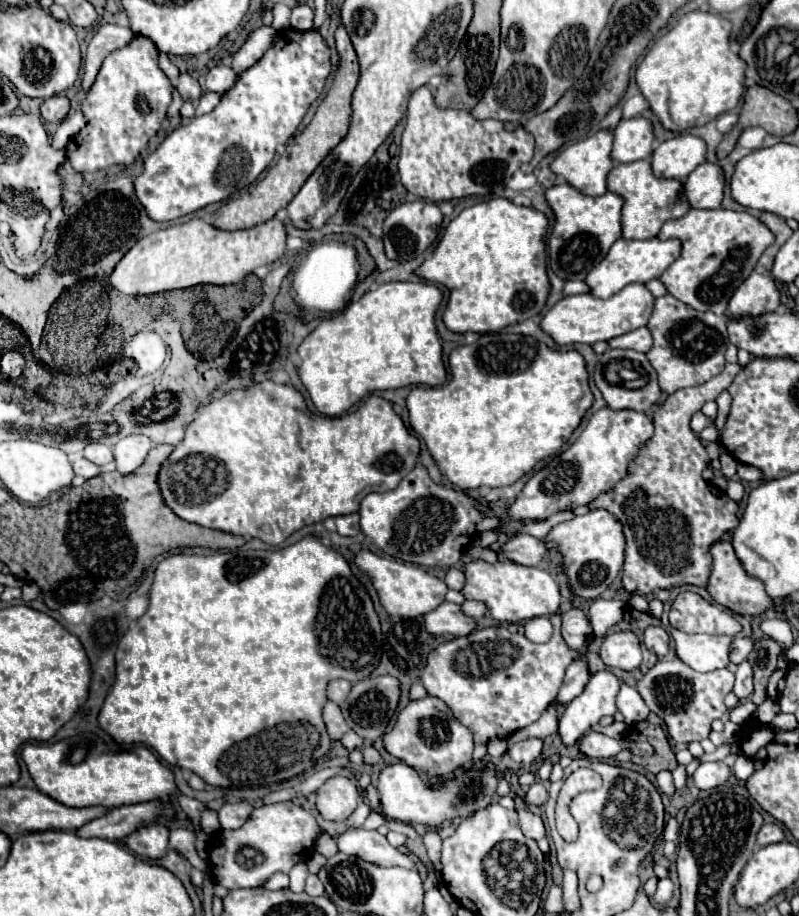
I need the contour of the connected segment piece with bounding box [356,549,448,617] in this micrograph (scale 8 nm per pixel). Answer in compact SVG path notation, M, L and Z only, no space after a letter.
M362 549L356 555L356 567L372 581L374 589L378 591L380 603L392 617L420 617L428 611L436 609L448 591L442 579L430 575L426 569L414 563L400 561L393 557L378 557L368 549Z

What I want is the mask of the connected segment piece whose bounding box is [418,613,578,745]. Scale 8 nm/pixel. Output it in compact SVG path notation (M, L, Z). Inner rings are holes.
M558 613L552 615L552 625L554 625L554 635L548 643L542 645L530 643L524 635L510 633L502 625L472 631L470 635L440 643L428 655L428 663L424 667L424 673L418 677L418 683L428 691L428 695L442 699L452 709L454 717L472 731L476 745L486 745L494 737L508 739L518 729L524 729L530 723L534 723L542 715L542 711L556 699L567 667L578 657L578 651L570 649L560 635Z

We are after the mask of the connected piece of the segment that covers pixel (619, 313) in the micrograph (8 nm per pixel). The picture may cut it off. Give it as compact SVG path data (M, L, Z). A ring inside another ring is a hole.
M632 283L608 299L594 299L588 293L564 297L542 317L540 329L548 333L558 345L574 345L574 343L592 345L596 341L608 341L612 337L644 327L648 323L652 307L654 297L650 295L650 291L640 283Z

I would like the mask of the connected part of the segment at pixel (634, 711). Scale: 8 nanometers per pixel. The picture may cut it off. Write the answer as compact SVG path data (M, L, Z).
M628 685L620 687L620 693L616 695L616 705L618 705L618 711L624 715L626 725L636 725L636 723L644 721L650 713L646 703L638 695L638 691Z

